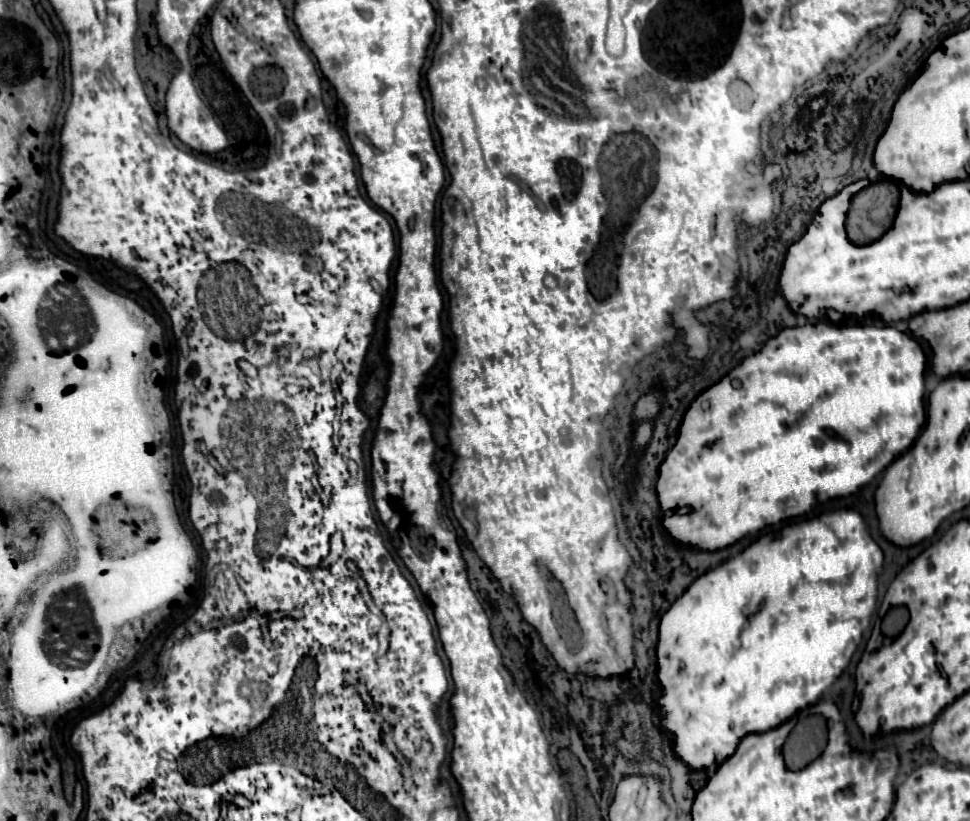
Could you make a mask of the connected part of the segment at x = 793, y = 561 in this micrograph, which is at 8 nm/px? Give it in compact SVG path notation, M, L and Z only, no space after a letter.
M841 509L823 513L819 517L799 521L793 525L785 525L777 533L767 533L755 543L751 543L743 553L725 561L723 565L703 573L699 579L691 583L691 587L671 605L671 609L663 615L659 625L659 645L657 645L657 677L663 687L663 695L659 699L659 707L663 711L663 731L675 741L675 753L691 767L691 769L709 769L713 765L721 765L727 757L731 757L739 745L739 741L747 733L763 733L773 727L779 727L789 717L793 717L803 707L817 703L823 691L833 685L833 681L843 673L847 663L851 661L863 631L871 621L871 613L877 605L877 575L883 569L883 551L871 539L867 531L867 523L863 515L855 509Z

